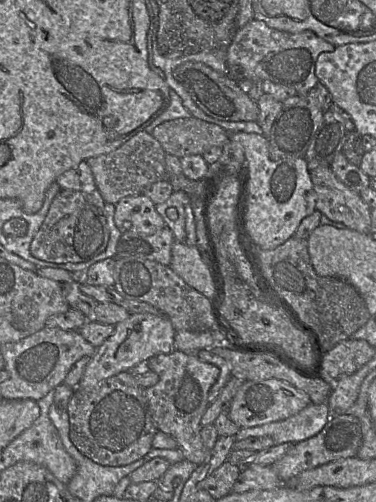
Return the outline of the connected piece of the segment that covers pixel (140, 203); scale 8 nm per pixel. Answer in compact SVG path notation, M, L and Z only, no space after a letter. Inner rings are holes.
M143 194L121 198L115 204L114 222L121 233L149 235L166 226L155 204Z

